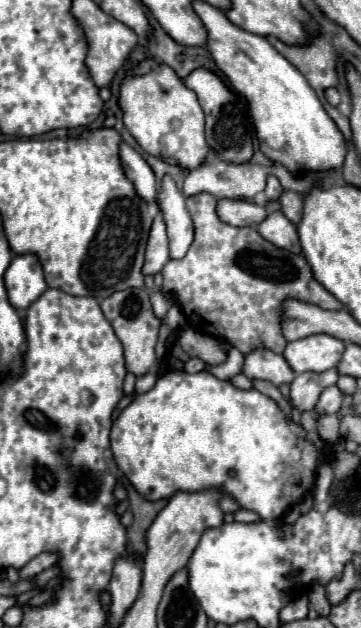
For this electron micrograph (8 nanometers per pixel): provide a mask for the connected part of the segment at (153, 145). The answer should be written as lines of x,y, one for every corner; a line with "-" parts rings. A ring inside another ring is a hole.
142,62
138,66
144,66
148,70
144,72
132,72
126,76
122,88
120,88
120,108
124,112
124,126
128,128
128,132
136,138
136,142
152,156
168,162
168,164
176,164
180,168
186,168
186,170
194,170
198,168
200,164
206,162
208,154
210,154
210,146
206,144
206,138
204,138
204,112
198,104
198,98
196,98
196,92
192,92
190,88
186,88
186,84
176,76
176,72
158,62

